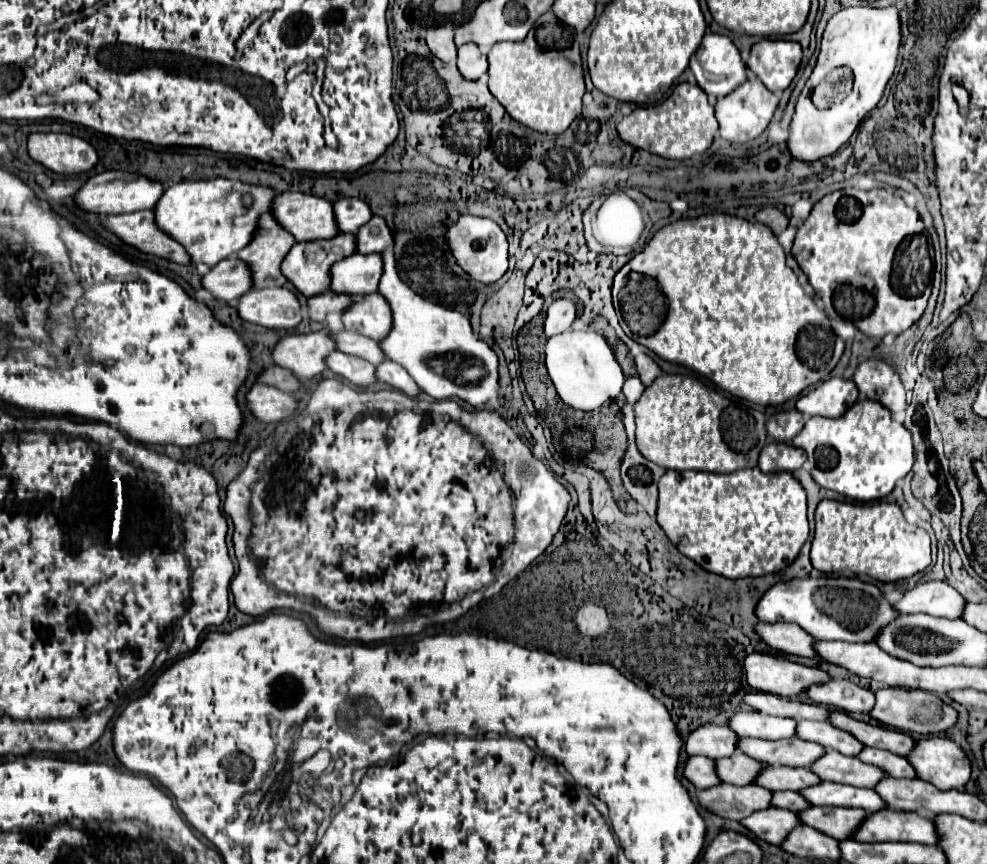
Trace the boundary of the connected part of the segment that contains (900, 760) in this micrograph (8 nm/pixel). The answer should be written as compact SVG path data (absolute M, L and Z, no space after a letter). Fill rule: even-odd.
M865 747L863 753L857 755L863 763L871 763L877 767L883 767L883 771L887 771L887 775L891 777L907 777L913 779L917 777L915 769L911 767L911 763L907 761L907 757L899 757L891 751L883 751L883 749L875 749L875 747Z

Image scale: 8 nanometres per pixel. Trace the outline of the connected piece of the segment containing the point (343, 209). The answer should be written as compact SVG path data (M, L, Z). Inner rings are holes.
M345 197L335 201L335 217L339 221L339 231L343 233L359 233L371 215L371 207L359 197Z

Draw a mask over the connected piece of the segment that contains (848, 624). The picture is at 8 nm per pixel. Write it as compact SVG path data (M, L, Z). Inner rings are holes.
M819 577L819 579L791 579L773 585L755 609L765 623L795 623L817 639L875 643L881 629L887 627L897 611L893 603L873 583L863 583L857 577Z

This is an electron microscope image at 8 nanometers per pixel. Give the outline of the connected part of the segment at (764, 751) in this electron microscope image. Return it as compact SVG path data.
M791 737L787 741L763 741L763 739L743 739L739 749L749 757L757 757L766 767L809 767L819 757L823 757L825 747L819 743L803 741Z

